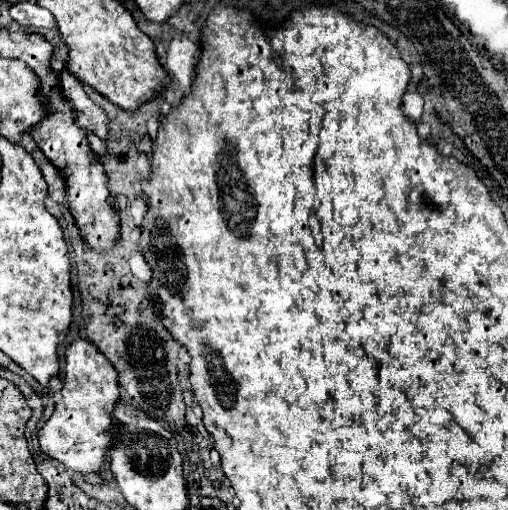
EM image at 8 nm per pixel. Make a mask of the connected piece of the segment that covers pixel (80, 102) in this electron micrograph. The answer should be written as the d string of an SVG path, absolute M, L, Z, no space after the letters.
M63 72L63 74L59 74L59 80L61 80L63 96L73 106L73 116L77 118L75 122L81 124L81 128L95 132L101 140L107 140L109 134L107 134L105 110L89 100L89 96L83 90L83 84L79 84L79 78L75 74Z

